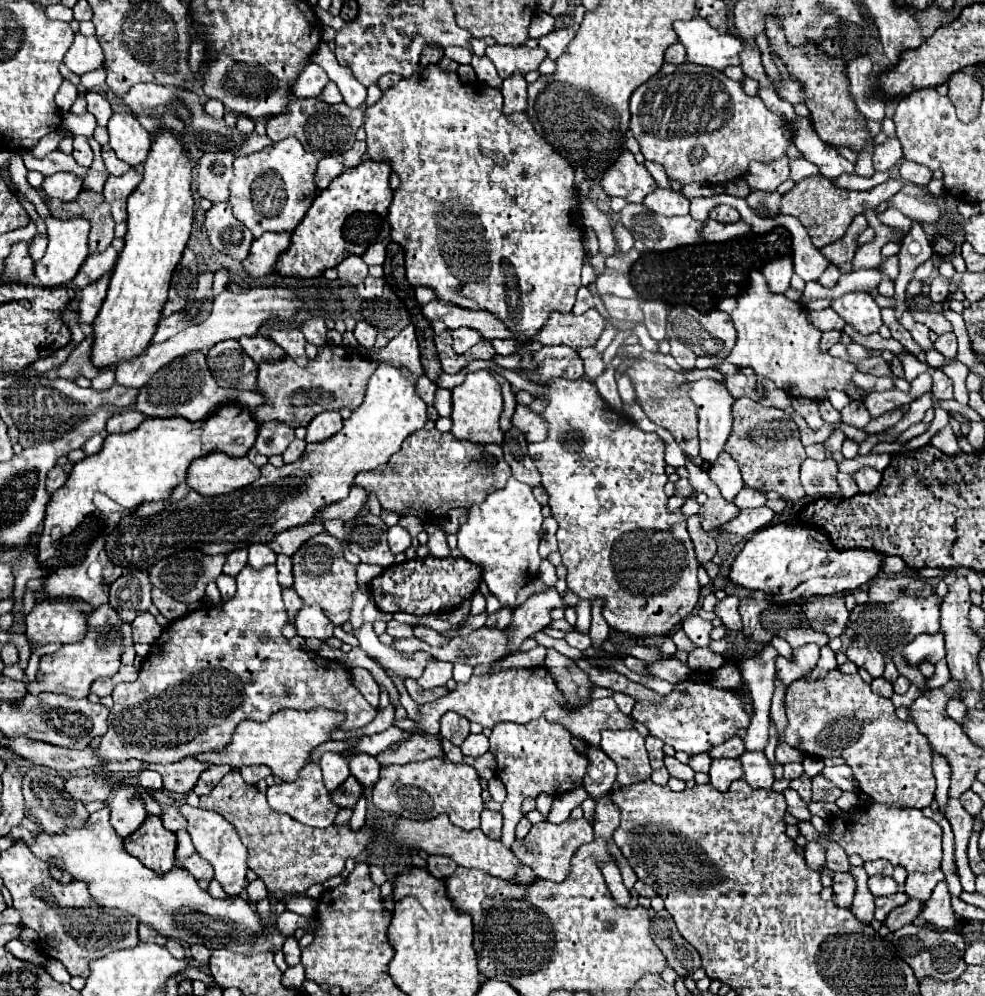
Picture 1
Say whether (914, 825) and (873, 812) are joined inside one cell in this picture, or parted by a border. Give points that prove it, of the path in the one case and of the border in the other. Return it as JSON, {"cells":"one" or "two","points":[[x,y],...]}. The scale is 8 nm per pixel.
{"cells":"one","points":[[895,821]]}

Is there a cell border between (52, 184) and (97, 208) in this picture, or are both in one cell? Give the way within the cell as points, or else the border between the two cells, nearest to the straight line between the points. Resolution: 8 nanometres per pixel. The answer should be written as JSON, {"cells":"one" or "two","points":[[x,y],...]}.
{"cells":"two","points":[[49,198],[58,198],[62,201],[73,201],[74,199],[76,199],[78,193],[80,193],[80,191],[84,187]]}

